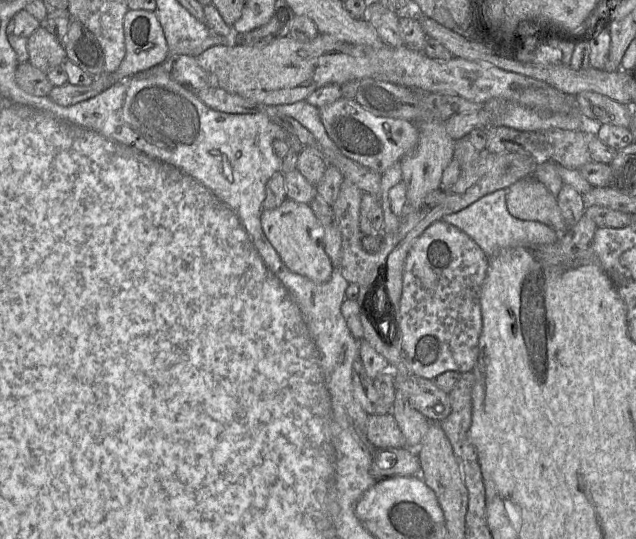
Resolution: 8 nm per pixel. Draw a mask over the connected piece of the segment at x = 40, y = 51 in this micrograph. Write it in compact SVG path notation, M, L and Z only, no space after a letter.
M43 25L28 38L28 62L46 73L68 60L63 42L59 41Z

